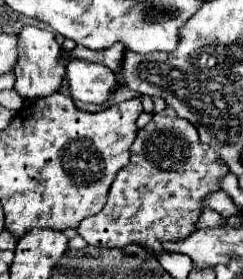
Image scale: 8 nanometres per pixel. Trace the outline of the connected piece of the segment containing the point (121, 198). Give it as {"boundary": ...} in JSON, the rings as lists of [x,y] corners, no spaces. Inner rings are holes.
{"boundary":[[[167,107],[161,113],[155,113],[153,119],[143,129],[139,129],[137,139],[131,147],[131,161],[127,167],[123,167],[117,173],[117,179],[109,189],[109,199],[105,207],[97,215],[83,219],[77,231],[89,245],[95,245],[95,247],[123,249],[129,243],[137,243],[137,245],[149,247],[155,255],[163,255],[168,253],[163,249],[164,242],[184,240],[196,230],[197,217],[201,211],[201,199],[209,191],[219,189],[219,179],[225,173],[227,173],[227,167],[223,163],[219,165],[217,155],[201,147],[197,129],[189,121],[177,117],[171,107]]]}

